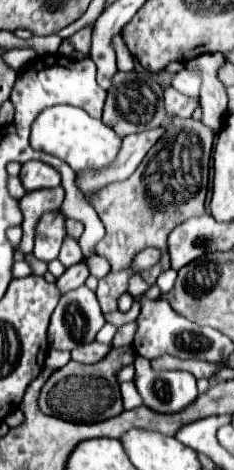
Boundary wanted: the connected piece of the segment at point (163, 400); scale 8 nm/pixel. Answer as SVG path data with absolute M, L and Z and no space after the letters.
M135 364L135 370L137 370L135 386L143 396L145 406L153 408L155 412L161 414L179 412L199 396L195 376L191 372L179 370L155 372L151 366L139 368L139 364Z

